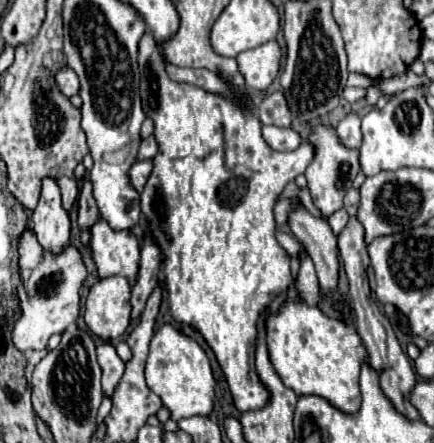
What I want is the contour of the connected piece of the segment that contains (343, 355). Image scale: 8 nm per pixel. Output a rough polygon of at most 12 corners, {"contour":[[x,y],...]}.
{"contour":[[289,290],[267,348],[297,396],[359,412],[353,324]]}

